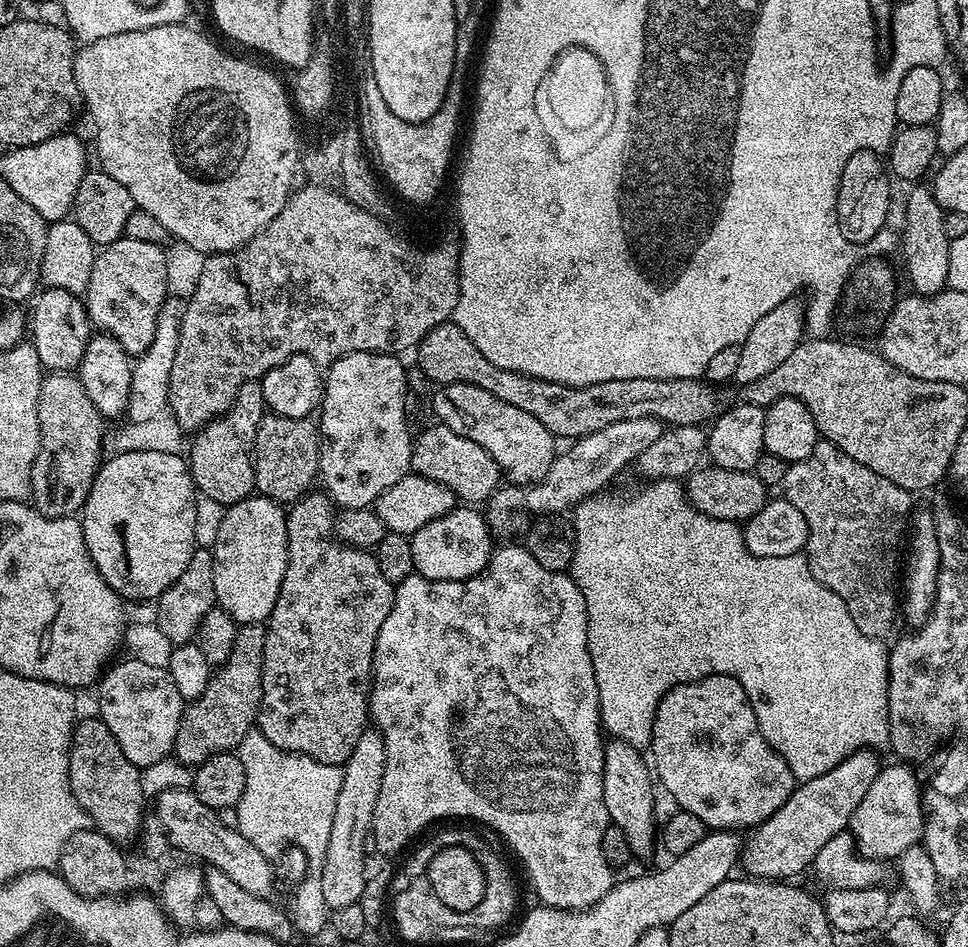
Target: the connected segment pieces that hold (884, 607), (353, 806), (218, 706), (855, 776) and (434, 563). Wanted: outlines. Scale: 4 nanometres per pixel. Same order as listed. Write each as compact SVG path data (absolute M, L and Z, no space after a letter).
M825 439L817 442L814 450L804 460L787 465L783 488L783 499L788 500L790 506L798 509L806 518L806 555L816 581L834 590L834 594L846 602L846 610L850 610L850 618L854 618L854 626L858 626L863 636L884 638L891 630L896 616L898 620L898 569L902 564L902 545L914 512L913 493L907 492L902 486L894 486L890 478L882 478L882 474L870 470L870 466L858 462L837 444L831 444Z
M365 727L342 769L344 777L334 807L330 840L323 864L318 868L325 904L332 912L342 910L342 906L359 904L363 887L369 879L364 874L364 855L368 848L370 852L374 806L378 806L378 794L382 794L382 774L386 774L386 742L375 727Z
M241 624L236 629L230 658L213 671L212 681L198 699L184 709L176 735L175 759L189 766L199 766L219 752L236 750L247 732L257 723L262 707L262 670L266 650L267 627L264 624Z
M861 750L848 756L834 770L826 774L818 774L818 778L810 778L797 783L792 789L788 800L769 820L764 821L751 833L753 834L742 848L742 868L749 877L757 880L767 880L769 882L784 882L789 878L796 878L803 868L811 869L816 863L816 855L838 834L842 834L851 825L854 810L858 810L858 802L866 798L866 790L870 790L870 784L874 778L878 778L882 761L877 753L872 750Z
M456 506L445 516L434 518L428 525L422 526L410 536L412 542L412 567L415 575L424 576L427 580L468 580L483 573L488 566L488 559L494 551L494 533L488 527L483 511L472 506Z

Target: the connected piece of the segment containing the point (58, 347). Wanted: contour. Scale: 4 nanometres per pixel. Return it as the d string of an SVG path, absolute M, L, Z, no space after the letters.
M45 287L36 300L36 309L30 312L30 343L36 350L41 369L49 373L75 373L86 354L86 346L94 328L88 319L85 301L70 290Z

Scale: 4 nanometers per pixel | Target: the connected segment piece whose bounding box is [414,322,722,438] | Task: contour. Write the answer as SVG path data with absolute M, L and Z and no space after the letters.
M454 322L434 326L434 330L430 330L426 338L420 340L414 355L421 370L433 380L433 385L478 386L494 394L494 398L510 402L510 406L518 406L518 410L526 410L526 414L534 414L534 418L538 418L538 422L542 422L542 426L546 426L546 430L550 430L556 438L579 438L594 434L614 422L651 416L676 426L703 425L715 420L722 411L720 396L716 393L719 392L717 385L703 378L618 378L610 382L583 384L580 388L575 388L573 384L559 384L518 374L512 370L502 370L500 366L494 366L494 362L490 362L486 354L482 354L482 350L478 350L478 346L474 346L474 342L470 342L470 338Z

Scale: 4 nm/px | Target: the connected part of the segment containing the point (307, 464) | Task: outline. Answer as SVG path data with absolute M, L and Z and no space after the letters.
M266 414L258 426L258 434L252 447L252 465L255 491L259 495L268 496L281 506L300 500L311 489L308 487L314 482L317 483L320 471L320 434L317 421L312 418L286 418Z

